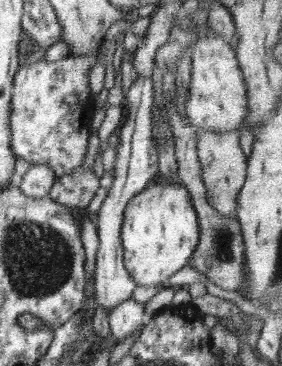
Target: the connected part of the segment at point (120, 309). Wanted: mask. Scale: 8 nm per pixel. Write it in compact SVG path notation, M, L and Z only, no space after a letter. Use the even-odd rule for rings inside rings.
M133 297L118 303L109 314L110 338L109 341L121 342L126 336L130 336L134 330L138 330L143 323L144 303L134 300Z

